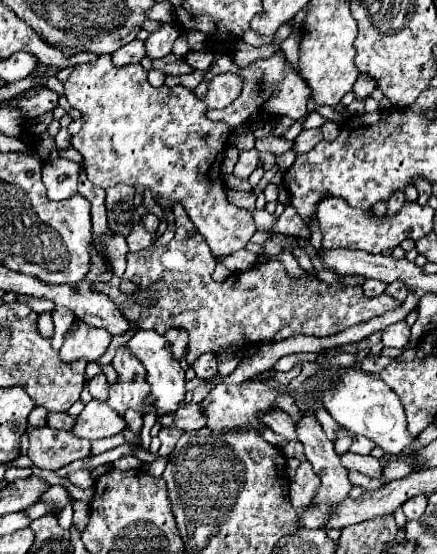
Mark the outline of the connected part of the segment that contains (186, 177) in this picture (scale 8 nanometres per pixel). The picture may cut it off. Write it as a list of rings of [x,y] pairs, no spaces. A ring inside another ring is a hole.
[[[98,56],[98,60],[94,62],[74,66],[68,80],[64,82],[64,96],[72,108],[82,112],[82,122],[84,122],[82,130],[72,138],[72,146],[84,156],[82,164],[92,184],[100,188],[110,188],[122,182],[128,186],[150,188],[152,194],[158,194],[162,208],[170,208],[174,202],[180,202],[188,218],[196,226],[196,230],[208,242],[210,252],[216,258],[224,258],[228,254],[246,248],[252,234],[256,232],[256,224],[248,210],[236,208],[226,200],[224,180],[220,176],[220,164],[224,158],[224,150],[228,146],[230,128],[224,122],[208,120],[206,110],[226,108],[240,96],[240,92],[242,92],[242,78],[232,72],[214,76],[208,84],[206,96],[199,99],[194,96],[190,88],[184,86],[176,88],[150,86],[146,80],[146,70],[140,64],[116,68],[110,56]],[[208,160],[212,162],[210,172],[206,172]]]

